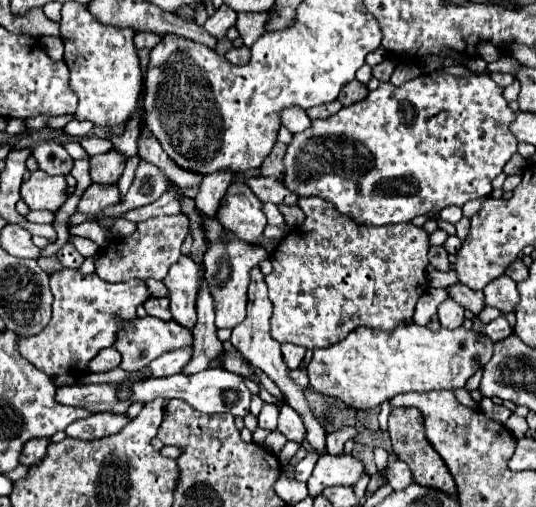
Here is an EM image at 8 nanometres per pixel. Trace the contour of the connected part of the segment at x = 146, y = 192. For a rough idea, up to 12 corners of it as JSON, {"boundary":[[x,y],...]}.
{"boundary":[[140,160],[126,198],[98,218],[120,216],[156,202],[168,188],[166,174]]}

